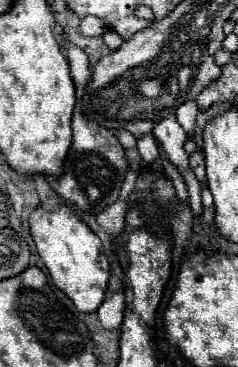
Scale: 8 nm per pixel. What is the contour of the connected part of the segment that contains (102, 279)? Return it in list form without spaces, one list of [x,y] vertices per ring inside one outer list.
[[[61,205],[55,211],[37,207],[29,217],[29,229],[53,283],[75,303],[79,311],[97,311],[109,281],[109,265],[101,265],[99,237],[67,205]]]

